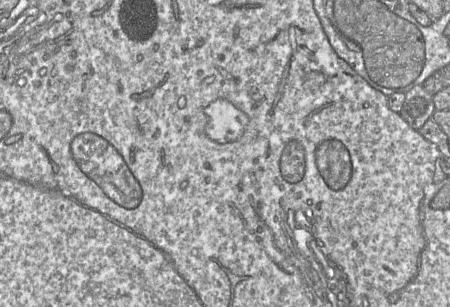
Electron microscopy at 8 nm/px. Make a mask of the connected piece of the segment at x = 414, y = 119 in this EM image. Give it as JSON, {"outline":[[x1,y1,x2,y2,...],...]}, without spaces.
{"outline":[[417,85,405,93,404,104,399,114,412,129,418,131,432,117,434,111,433,96,423,85]]}

